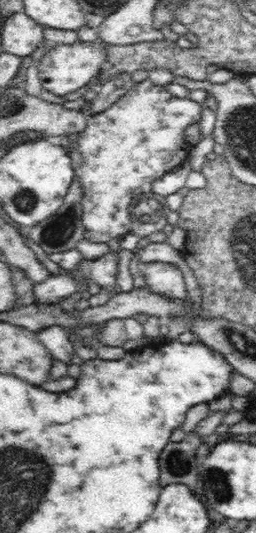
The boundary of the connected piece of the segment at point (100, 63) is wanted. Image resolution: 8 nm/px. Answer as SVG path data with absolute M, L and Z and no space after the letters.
M100 38L86 43L84 41L76 41L76 43L70 43L70 45L52 44L52 49L48 49L40 57L36 65L42 89L50 91L54 95L64 96L76 91L76 89L80 89L80 87L84 87L101 70L108 67L107 48L110 47L110 44L102 41Z

